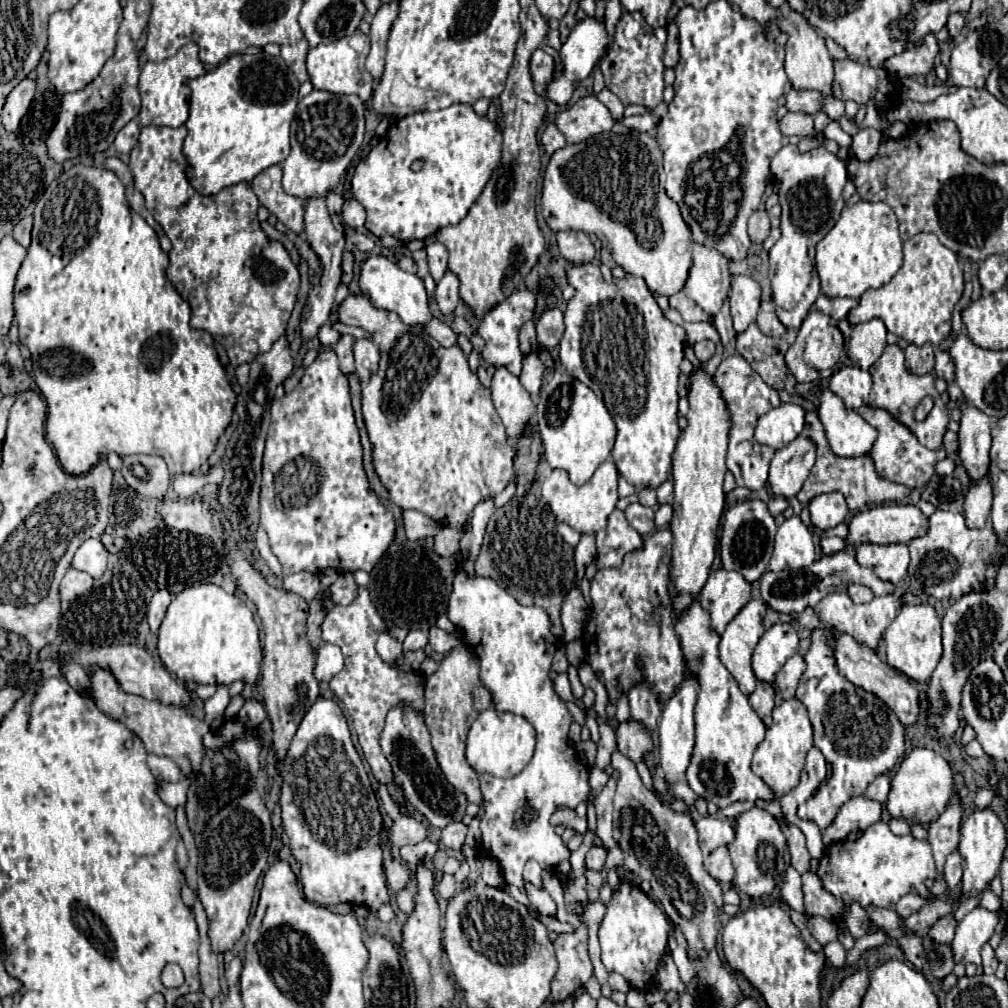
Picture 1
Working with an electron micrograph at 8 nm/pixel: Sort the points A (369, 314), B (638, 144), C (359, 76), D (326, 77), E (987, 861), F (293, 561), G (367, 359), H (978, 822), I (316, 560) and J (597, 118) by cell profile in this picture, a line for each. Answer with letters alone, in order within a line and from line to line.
A
B
C D
E H
F I
G
J

